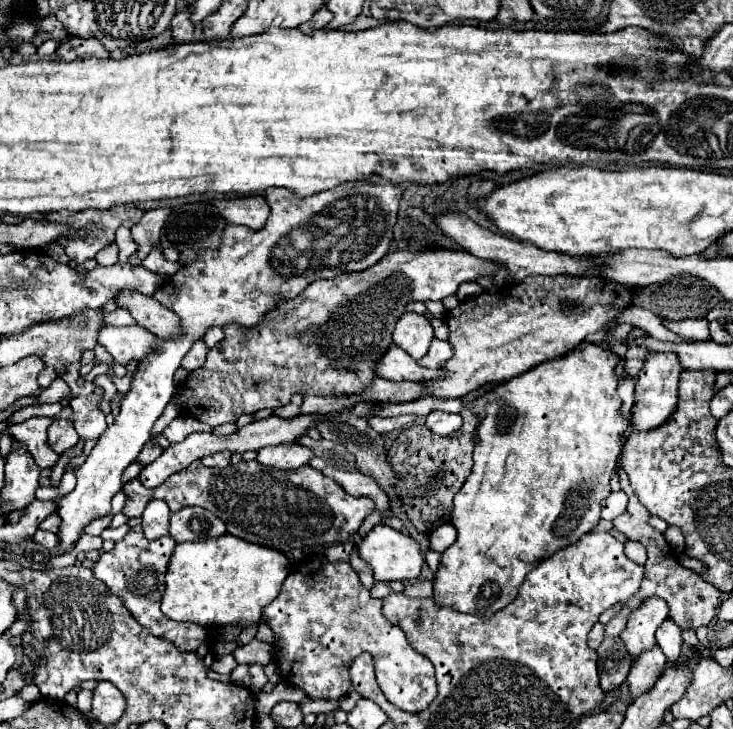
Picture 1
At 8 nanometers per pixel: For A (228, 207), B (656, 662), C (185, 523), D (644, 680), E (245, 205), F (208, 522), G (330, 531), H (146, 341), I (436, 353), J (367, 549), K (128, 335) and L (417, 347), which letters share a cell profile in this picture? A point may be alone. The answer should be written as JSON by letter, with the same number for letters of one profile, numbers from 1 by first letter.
{"A":1,"B":2,"C":3,"D":2,"E":1,"F":3,"G":4,"H":5,"I":6,"J":7,"K":5,"L":8}

